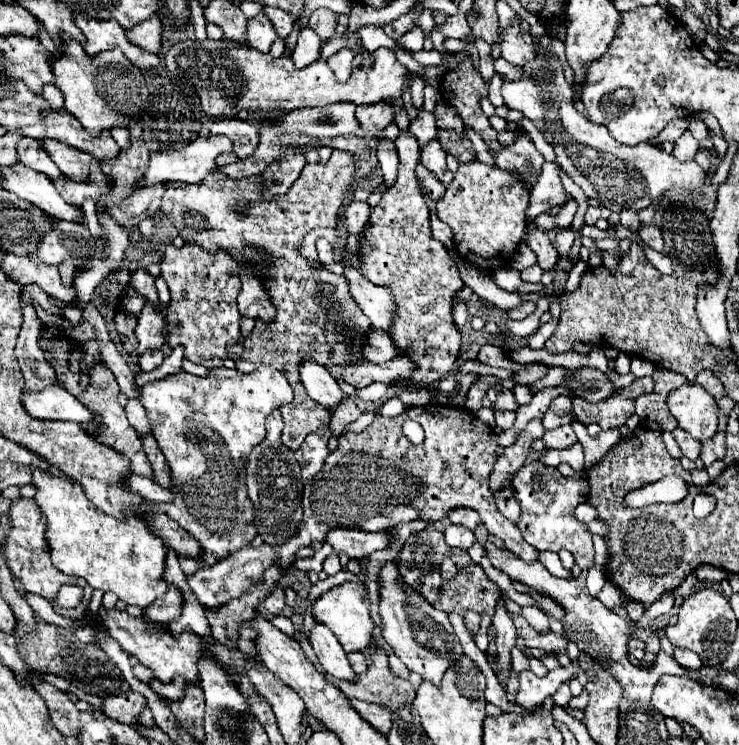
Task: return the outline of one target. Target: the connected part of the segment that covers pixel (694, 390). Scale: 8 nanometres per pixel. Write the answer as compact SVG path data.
M691 383L675 389L667 397L667 405L679 427L693 439L705 441L707 437L715 437L719 409L715 399L701 385Z

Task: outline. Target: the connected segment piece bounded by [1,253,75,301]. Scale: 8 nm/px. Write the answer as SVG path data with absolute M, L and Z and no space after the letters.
M3 253L1 269L5 275L9 275L11 281L19 285L37 283L41 285L43 291L57 297L59 301L71 301L75 297L73 287L63 287L55 265L47 265L41 261L29 261L27 257L19 257L13 253Z

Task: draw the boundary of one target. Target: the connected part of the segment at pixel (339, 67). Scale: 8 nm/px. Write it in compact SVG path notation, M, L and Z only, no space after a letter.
M341 49L333 57L327 59L327 65L335 73L339 81L347 81L351 77L351 61L353 61L353 51L351 49Z

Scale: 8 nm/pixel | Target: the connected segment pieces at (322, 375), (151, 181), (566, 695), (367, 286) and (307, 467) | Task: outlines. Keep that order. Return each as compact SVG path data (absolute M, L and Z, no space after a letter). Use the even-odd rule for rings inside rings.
M305 361L299 367L299 375L305 385L307 395L329 409L335 409L343 399L349 397L347 393L341 391L337 379L327 369L323 369L321 365L313 361Z
M209 135L209 137L197 137L195 141L191 141L189 145L185 145L181 151L155 151L151 153L151 161L149 167L141 179L139 185L155 185L161 181L185 181L185 183L199 183L205 179L205 175L209 175L215 167L215 159L219 155L225 153L233 153L233 145L227 137L223 135Z
M564 682L561 684L559 689L554 695L554 703L559 705L559 706L566 706L568 705L569 701L571 700L571 692L570 692L570 687L568 682Z
M345 269L345 279L349 281L349 291L351 291L351 297L359 303L359 307L363 309L363 313L371 319L371 323L377 327L377 329L391 329L391 317L395 315L395 299L391 297L391 289L383 289L379 285L373 285L371 281L367 281L357 269Z
M329 427L317 429L315 433L307 435L303 445L295 451L295 459L301 465L301 479L307 483L325 463L327 459L327 441L331 437Z

